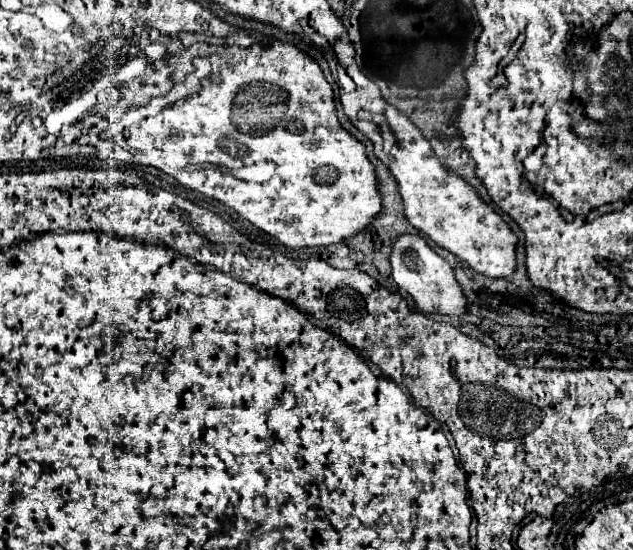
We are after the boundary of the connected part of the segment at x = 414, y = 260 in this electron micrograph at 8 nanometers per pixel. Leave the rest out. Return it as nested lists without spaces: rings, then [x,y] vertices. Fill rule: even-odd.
[[[405,234],[395,242],[393,254],[391,254],[391,278],[395,280],[397,288],[401,292],[407,292],[417,308],[429,314],[441,314],[441,316],[461,316],[467,314],[467,298],[455,278],[453,268],[447,264],[445,258],[441,258],[435,250],[429,248],[427,240],[421,236]]]

